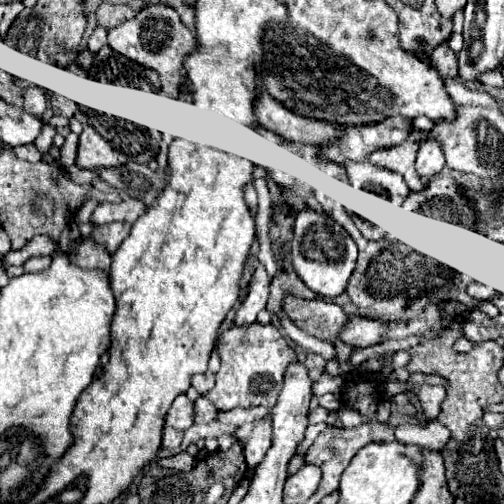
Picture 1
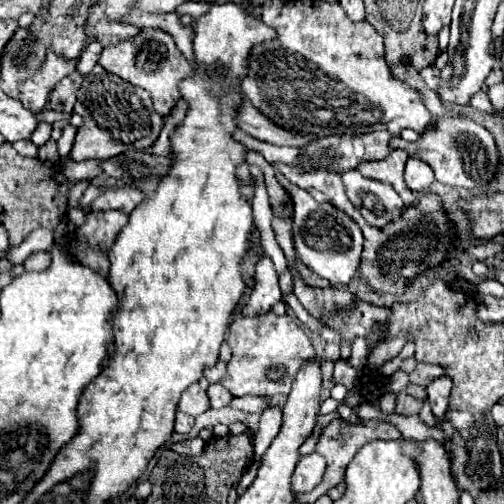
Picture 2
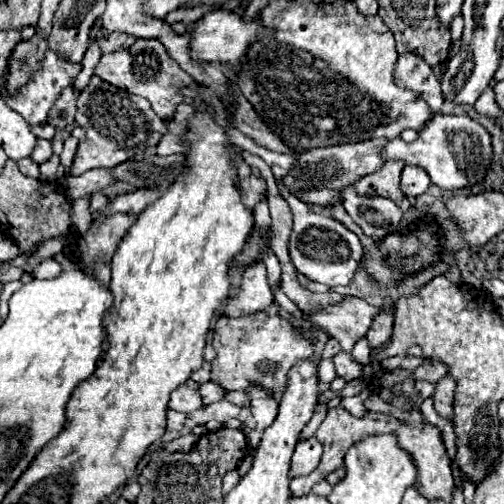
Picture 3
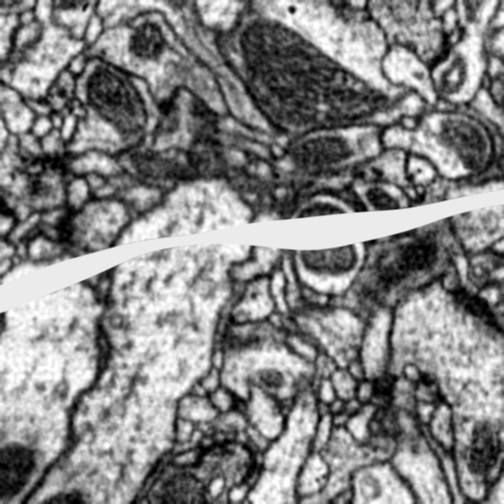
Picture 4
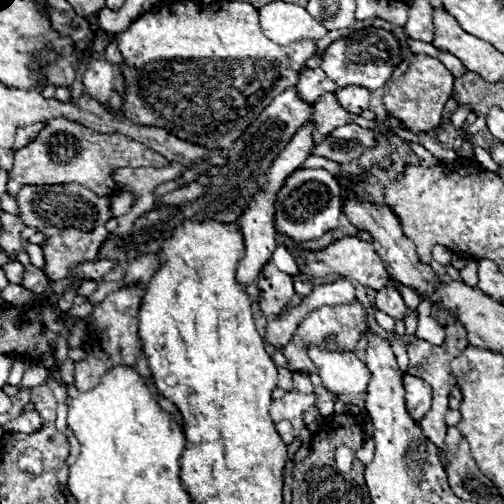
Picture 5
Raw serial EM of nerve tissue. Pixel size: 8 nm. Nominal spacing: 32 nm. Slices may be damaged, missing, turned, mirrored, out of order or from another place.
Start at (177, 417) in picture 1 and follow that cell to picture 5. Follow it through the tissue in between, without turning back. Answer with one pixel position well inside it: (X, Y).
(294, 404)

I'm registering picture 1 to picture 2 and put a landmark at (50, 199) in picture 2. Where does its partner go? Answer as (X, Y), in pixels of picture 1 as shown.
(55, 206)

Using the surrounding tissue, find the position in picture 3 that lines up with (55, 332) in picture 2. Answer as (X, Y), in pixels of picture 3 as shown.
(59, 331)

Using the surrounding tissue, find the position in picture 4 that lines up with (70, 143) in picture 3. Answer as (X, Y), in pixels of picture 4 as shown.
(71, 120)

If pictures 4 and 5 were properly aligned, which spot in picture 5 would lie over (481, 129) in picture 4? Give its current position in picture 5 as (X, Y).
(380, 29)

